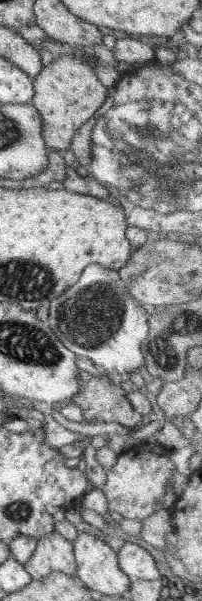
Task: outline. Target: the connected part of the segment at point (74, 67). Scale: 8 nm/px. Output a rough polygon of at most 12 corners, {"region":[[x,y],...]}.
{"region":[[82,56],[34,78],[48,147],[66,154],[108,98]]}

